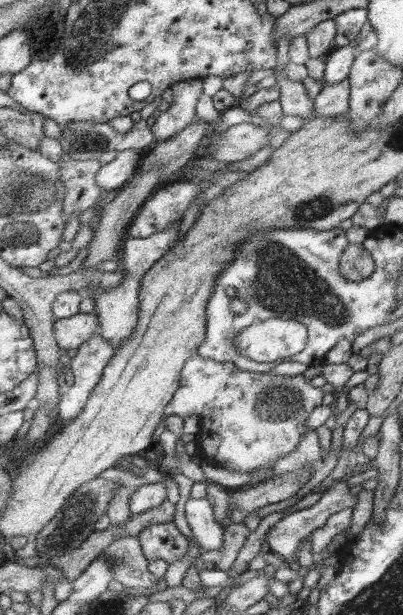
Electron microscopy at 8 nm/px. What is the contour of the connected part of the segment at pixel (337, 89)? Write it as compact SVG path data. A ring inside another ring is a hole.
M348 79L337 84L324 85L314 102L316 117L343 116L349 108L350 84Z

